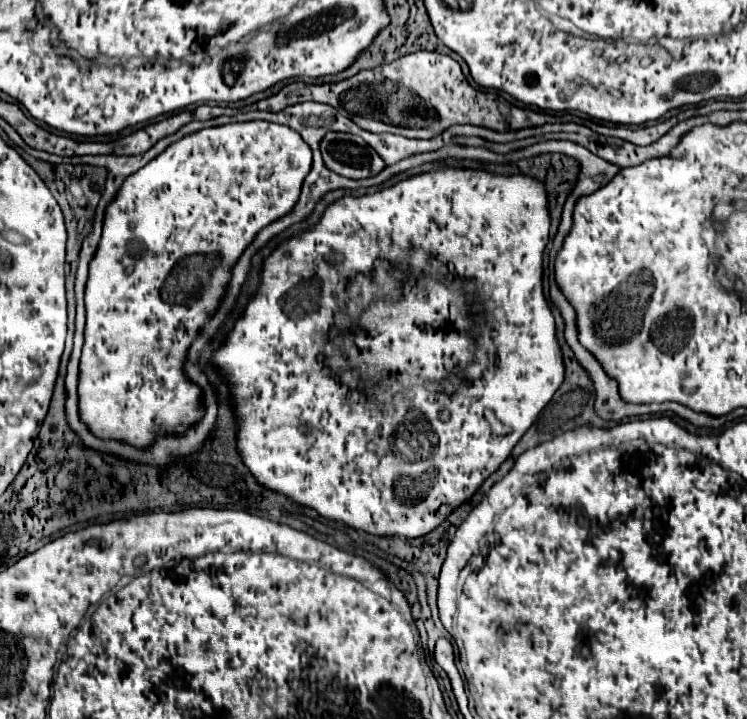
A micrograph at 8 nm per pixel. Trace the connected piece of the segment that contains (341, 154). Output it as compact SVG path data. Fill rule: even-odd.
M330 132L320 144L326 166L346 178L362 180L384 170L384 160L360 136Z

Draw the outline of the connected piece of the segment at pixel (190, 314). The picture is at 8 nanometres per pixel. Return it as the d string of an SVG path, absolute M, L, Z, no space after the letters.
M254 120L254 122L236 122L236 124L204 128L200 132L188 134L182 140L170 144L160 156L150 160L144 168L140 168L136 174L130 174L122 182L114 200L106 206L102 238L98 242L94 258L90 260L90 268L88 268L90 274L88 274L86 292L84 292L86 328L84 328L84 346L82 346L80 372L78 372L78 414L80 414L80 420L88 426L88 430L96 438L120 440L134 448L150 448L156 442L156 438L166 436L166 434L182 436L190 426L202 420L206 412L204 402L202 402L202 390L192 380L188 380L188 376L184 374L184 362L188 356L188 348L192 346L202 326L216 314L220 302L224 300L226 290L228 290L228 278L232 278L232 268L236 266L246 246L254 242L254 238L258 236L262 228L276 222L278 218L282 218L296 206L300 198L302 182L310 174L310 168L312 168L312 150L300 138L298 132L282 124Z

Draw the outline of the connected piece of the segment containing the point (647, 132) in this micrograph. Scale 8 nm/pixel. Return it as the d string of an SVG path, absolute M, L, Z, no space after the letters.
M670 118L666 122L654 124L654 126L644 126L640 130L630 130L630 136L626 136L626 140L630 140L632 144L650 144L654 140L658 140L662 134L666 134L666 130L670 130L670 126L674 126L676 120Z

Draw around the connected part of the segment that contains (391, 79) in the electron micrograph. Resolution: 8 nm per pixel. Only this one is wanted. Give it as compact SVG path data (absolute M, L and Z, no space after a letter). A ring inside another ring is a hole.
M414 52L398 58L392 64L362 70L360 74L334 82L334 84L304 84L292 82L284 86L276 96L268 98L268 110L278 112L296 102L322 102L336 108L342 116L348 116L354 124L368 132L392 132L406 138L434 138L448 130L454 124L474 124L484 126L496 132L520 130L530 126L542 126L552 122L552 116L538 114L534 110L520 110L510 106L508 122L504 118L502 106L508 106L506 100L496 92L482 92L472 88L456 60L438 52ZM422 102L426 106L422 106Z

